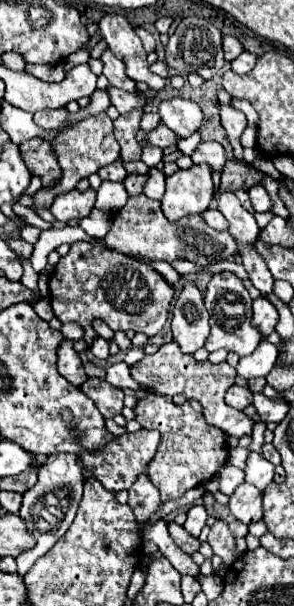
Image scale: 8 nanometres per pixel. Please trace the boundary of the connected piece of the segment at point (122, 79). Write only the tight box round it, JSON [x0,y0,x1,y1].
[99,48,139,94]

